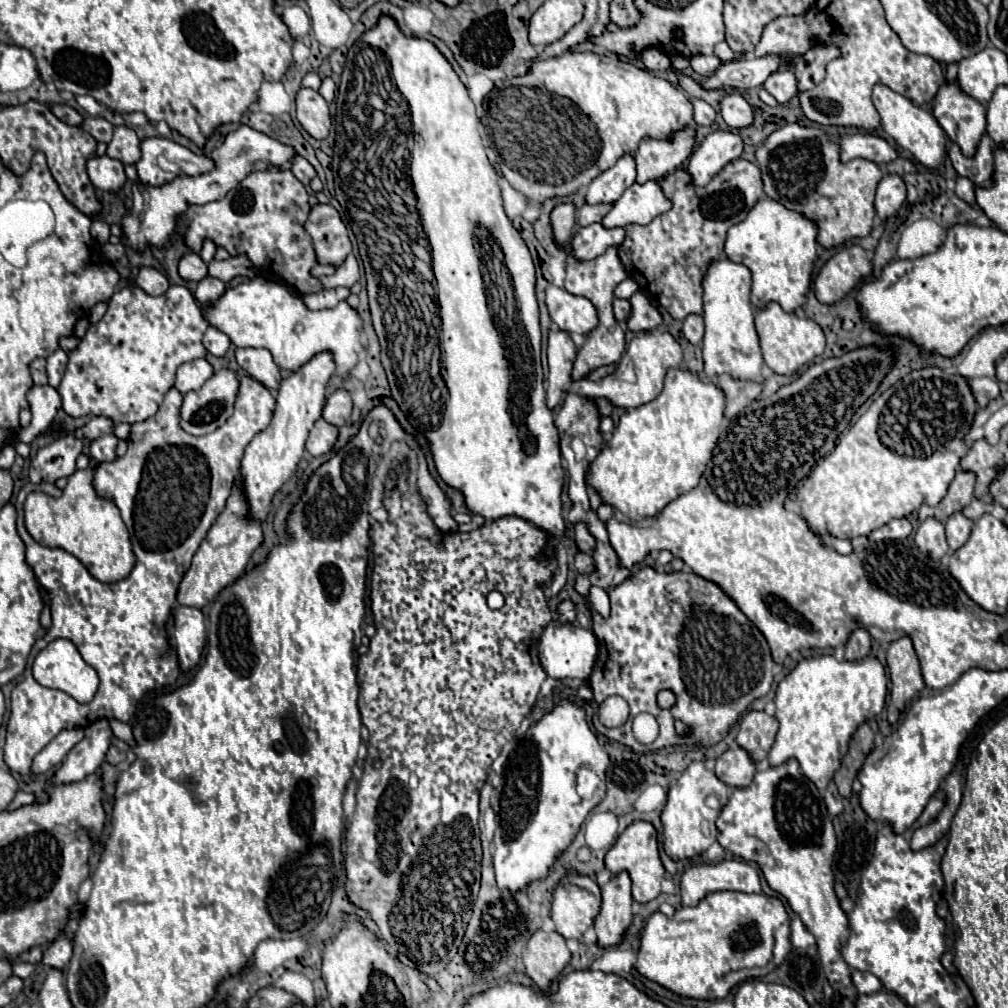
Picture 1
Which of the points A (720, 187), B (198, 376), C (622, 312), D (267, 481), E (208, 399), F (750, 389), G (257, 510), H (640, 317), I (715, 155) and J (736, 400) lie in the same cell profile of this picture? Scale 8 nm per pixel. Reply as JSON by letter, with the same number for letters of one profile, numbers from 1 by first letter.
{"A":1,"B":2,"C":3,"D":4,"E":5,"F":6,"G":4,"H":7,"I":8,"J":6}

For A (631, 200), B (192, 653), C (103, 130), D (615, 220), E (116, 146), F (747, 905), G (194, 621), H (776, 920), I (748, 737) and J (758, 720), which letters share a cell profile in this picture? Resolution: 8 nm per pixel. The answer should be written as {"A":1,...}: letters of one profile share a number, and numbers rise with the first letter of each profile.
{"A":1,"B":2,"C":3,"D":1,"E":4,"F":5,"G":2,"H":5,"I":6,"J":6}

